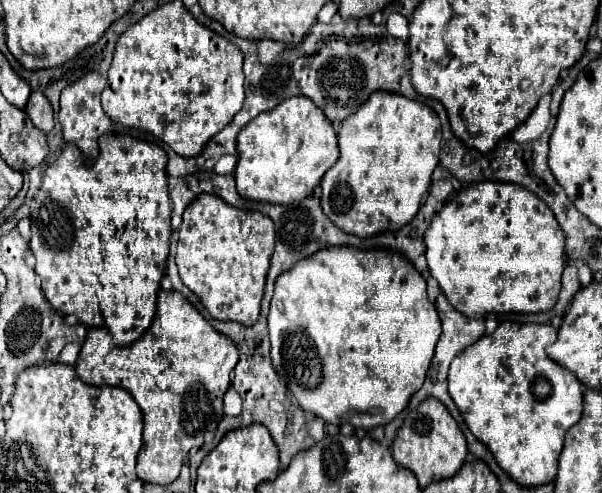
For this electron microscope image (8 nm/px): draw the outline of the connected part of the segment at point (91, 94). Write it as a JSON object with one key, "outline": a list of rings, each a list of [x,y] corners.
{"outline":[[[88,72],[82,78],[78,78],[74,84],[66,86],[60,96],[60,112],[58,120],[62,124],[64,138],[68,142],[74,142],[84,156],[96,158],[98,156],[98,138],[110,128],[112,120],[100,106],[100,94],[106,88],[106,78],[98,72]]]}

